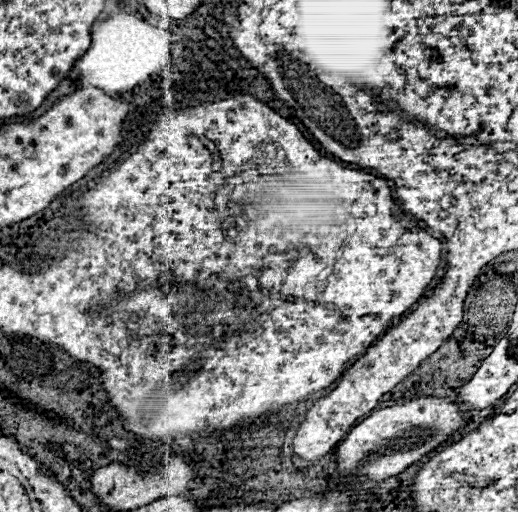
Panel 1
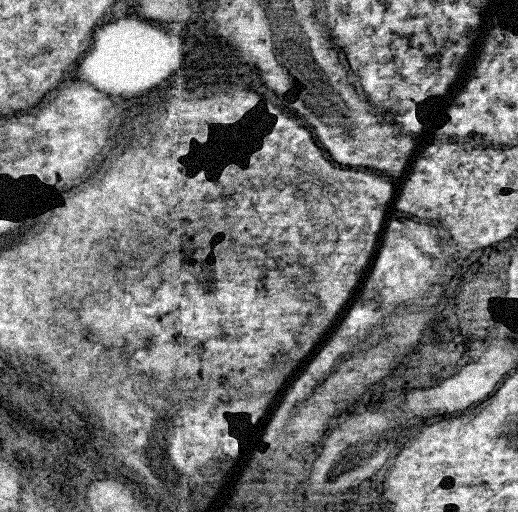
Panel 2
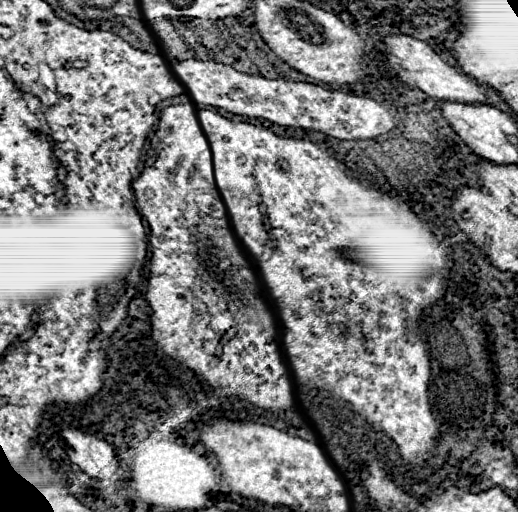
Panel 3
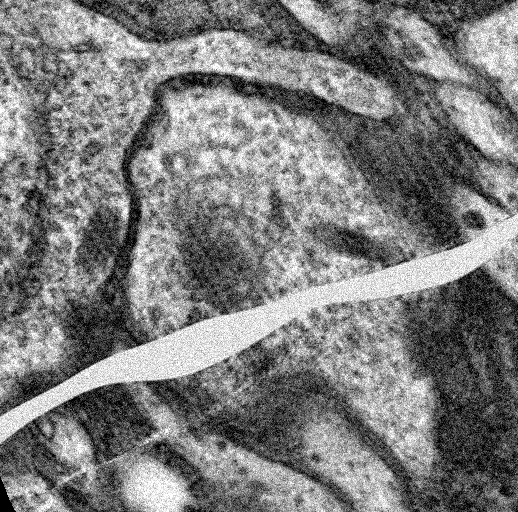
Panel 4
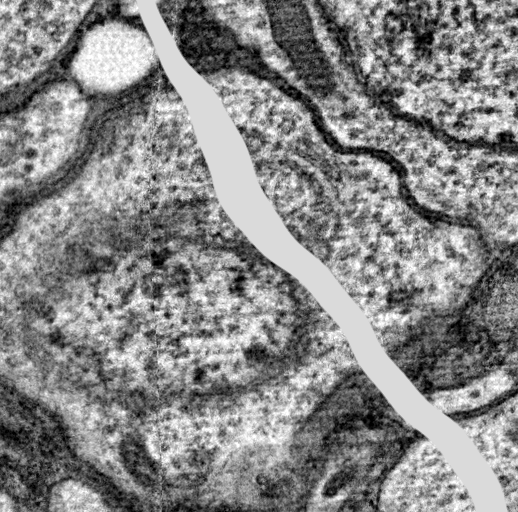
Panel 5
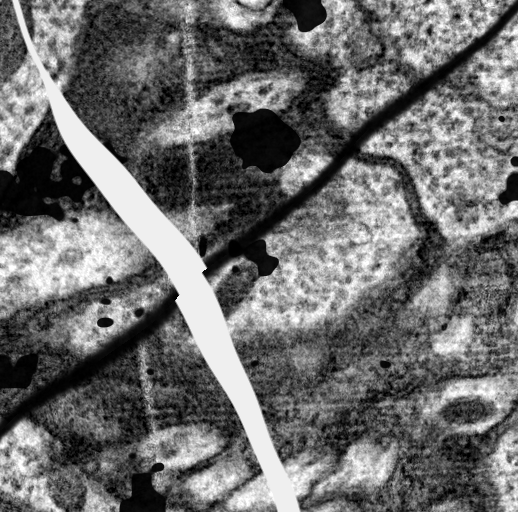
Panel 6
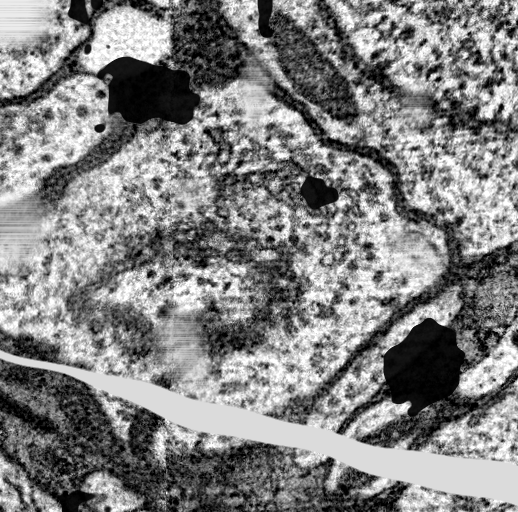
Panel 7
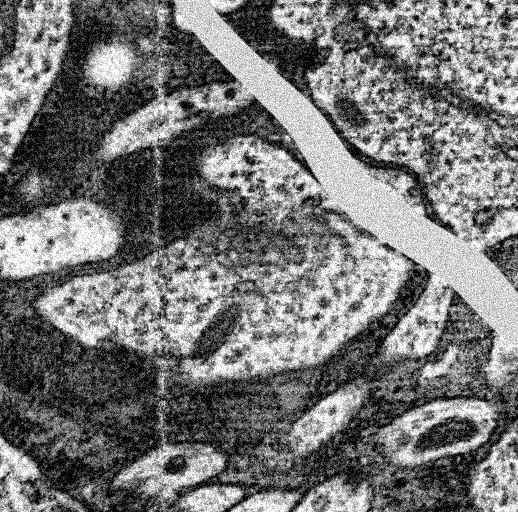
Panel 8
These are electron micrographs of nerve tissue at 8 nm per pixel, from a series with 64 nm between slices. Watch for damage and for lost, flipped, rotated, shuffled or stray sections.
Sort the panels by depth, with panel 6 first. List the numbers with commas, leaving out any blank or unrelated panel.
6, 8, 4, 3, 1, 7, 2, 5

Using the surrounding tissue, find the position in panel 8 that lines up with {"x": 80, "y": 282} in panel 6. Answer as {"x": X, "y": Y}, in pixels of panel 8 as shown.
{"x": 74, "y": 258}

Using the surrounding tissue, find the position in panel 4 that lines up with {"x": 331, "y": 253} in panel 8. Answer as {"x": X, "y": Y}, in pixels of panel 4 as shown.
{"x": 203, "y": 179}

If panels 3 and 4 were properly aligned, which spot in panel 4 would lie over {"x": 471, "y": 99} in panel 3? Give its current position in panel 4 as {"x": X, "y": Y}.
{"x": 481, "y": 96}

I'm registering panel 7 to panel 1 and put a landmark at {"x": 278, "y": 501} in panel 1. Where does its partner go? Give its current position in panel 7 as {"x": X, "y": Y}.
{"x": 275, "y": 511}

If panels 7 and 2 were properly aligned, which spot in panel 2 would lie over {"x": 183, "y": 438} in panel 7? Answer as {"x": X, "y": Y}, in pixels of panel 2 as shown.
{"x": 204, "y": 439}

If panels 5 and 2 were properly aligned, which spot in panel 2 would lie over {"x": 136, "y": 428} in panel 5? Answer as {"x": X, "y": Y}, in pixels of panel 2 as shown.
{"x": 161, "y": 432}

